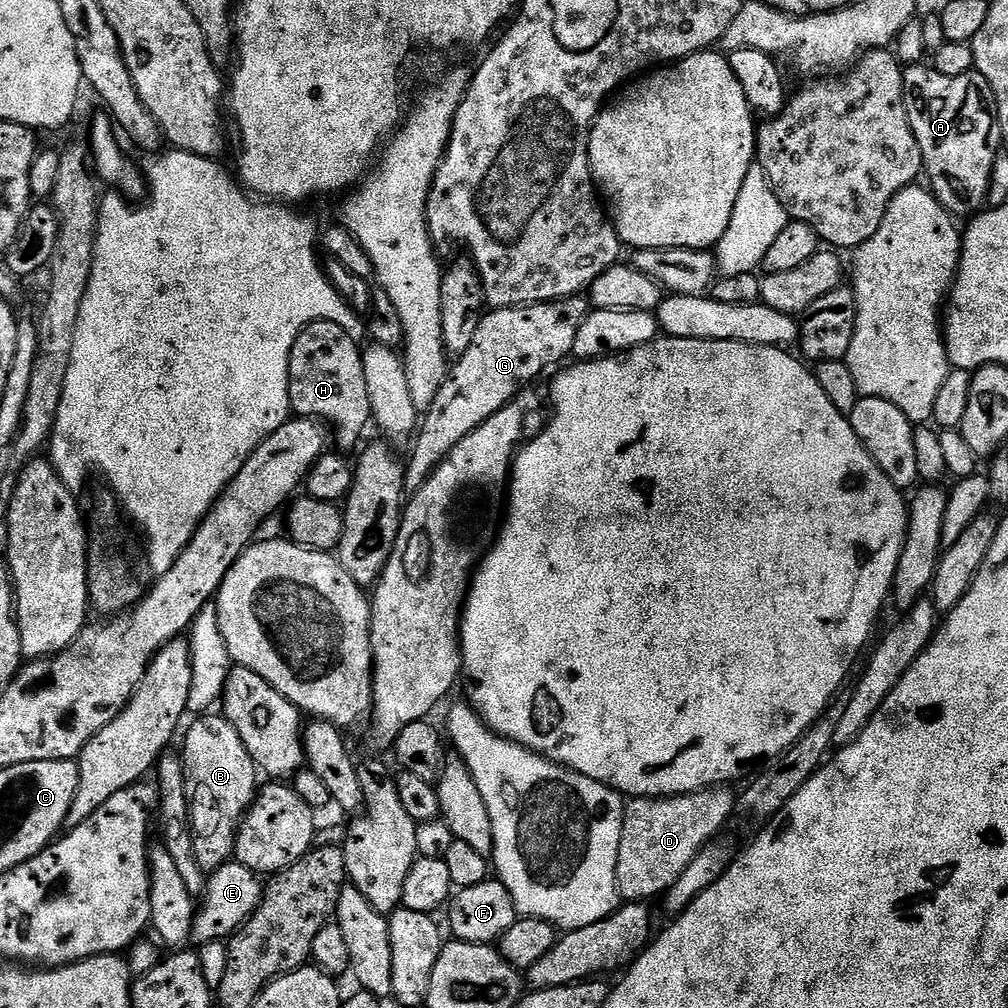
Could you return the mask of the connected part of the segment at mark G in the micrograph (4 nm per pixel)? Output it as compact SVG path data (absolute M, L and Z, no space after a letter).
M583 295L571 297L567 300L549 300L546 304L526 304L514 308L492 308L485 311L482 322L478 322L478 330L474 333L474 342L470 342L470 350L462 354L451 365L450 375L445 380L442 390L438 390L438 398L423 413L415 433L416 445L412 453L406 456L404 466L404 491L411 494L422 487L426 478L437 468L443 460L478 426L482 426L498 410L502 410L511 400L515 400L518 393L531 382L535 376L540 376L547 370L548 364L556 364L559 360L572 356L574 338L578 338L578 326L588 316L590 304Z

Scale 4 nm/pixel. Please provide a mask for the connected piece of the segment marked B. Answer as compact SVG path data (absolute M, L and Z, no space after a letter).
M204 714L188 728L184 736L184 744L188 748L196 748L196 776L194 772L194 791L190 796L190 811L193 825L208 824L208 828L199 829L196 838L196 860L200 869L206 874L217 872L223 864L233 859L236 850L236 833L240 830L240 821L252 806L258 791L256 776L258 769L250 758L246 746L242 746L242 738L238 738L238 730L223 715Z

